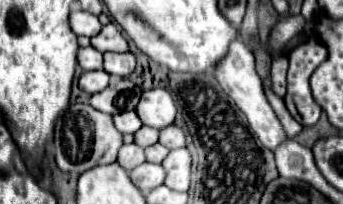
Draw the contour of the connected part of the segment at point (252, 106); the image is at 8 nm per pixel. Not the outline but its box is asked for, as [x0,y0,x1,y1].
[214,41,288,149]

